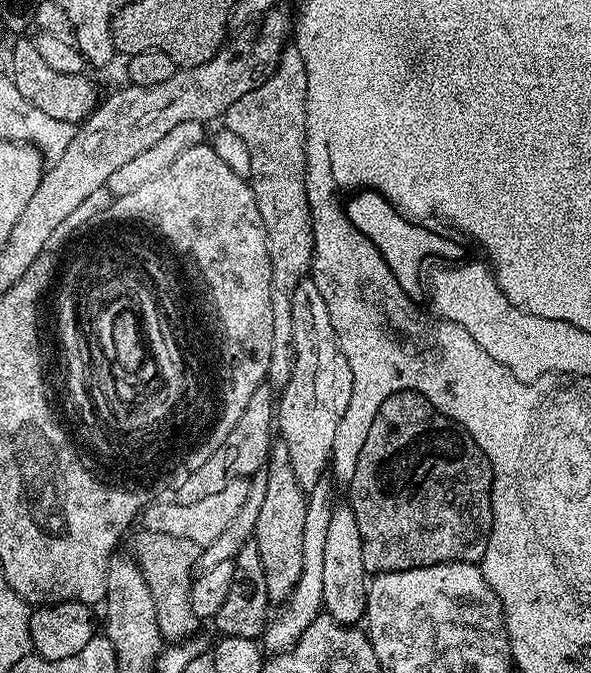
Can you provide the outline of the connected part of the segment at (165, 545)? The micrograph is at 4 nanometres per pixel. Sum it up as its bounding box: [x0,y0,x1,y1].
[130,530,201,642]

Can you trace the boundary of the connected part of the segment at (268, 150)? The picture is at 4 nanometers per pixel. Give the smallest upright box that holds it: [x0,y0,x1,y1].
[223,46,312,390]

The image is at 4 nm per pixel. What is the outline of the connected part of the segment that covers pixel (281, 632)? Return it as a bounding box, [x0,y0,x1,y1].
[262,478,334,654]

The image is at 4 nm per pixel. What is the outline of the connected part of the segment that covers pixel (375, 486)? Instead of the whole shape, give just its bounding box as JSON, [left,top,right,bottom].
[346,390,492,574]

